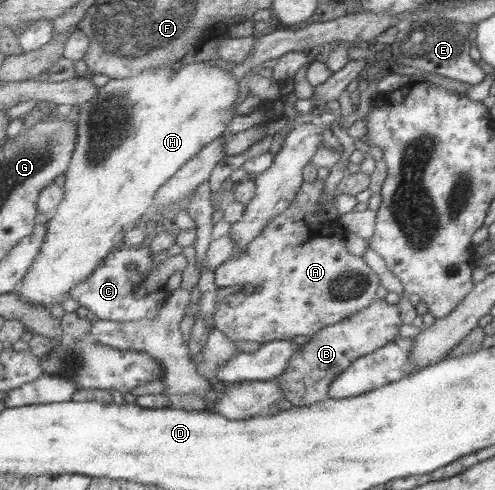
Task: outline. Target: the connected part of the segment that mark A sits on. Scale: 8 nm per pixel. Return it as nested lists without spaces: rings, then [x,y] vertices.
[[[317,179],[314,182],[304,182],[304,186],[300,189],[300,193],[297,194],[297,197],[293,200],[292,206],[287,212],[275,217],[268,225],[268,228],[262,234],[259,234],[245,251],[241,252],[241,254],[237,254],[237,256],[232,256],[215,271],[216,282],[219,287],[235,286],[235,284],[237,284],[237,286],[239,286],[239,284],[253,284],[257,288],[251,294],[245,294],[245,292],[241,291],[234,292],[221,299],[219,302],[218,310],[214,316],[217,322],[217,329],[223,331],[223,333],[233,339],[233,341],[239,342],[239,340],[243,340],[247,342],[249,347],[255,347],[276,340],[293,340],[295,336],[311,336],[311,334],[314,335],[317,331],[329,325],[337,324],[338,322],[357,315],[361,310],[367,310],[368,307],[377,300],[377,290],[382,286],[382,280],[379,274],[377,274],[377,271],[363,259],[363,256],[355,256],[355,254],[351,254],[351,252],[347,250],[349,232],[343,228],[343,225],[327,221],[327,219],[325,219],[325,221],[321,219],[322,212],[319,211],[326,211],[326,205],[328,204],[328,202],[322,202],[325,192],[326,180]]]

